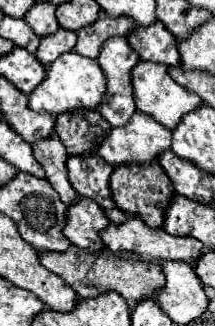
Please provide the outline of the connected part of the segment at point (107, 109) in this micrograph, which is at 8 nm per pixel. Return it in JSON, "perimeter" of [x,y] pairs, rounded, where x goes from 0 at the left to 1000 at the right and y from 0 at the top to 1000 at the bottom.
{"perimeter":[[[535,110],[470,141],[451,190],[498,239],[488,307],[470,307],[470,331],[451,337],[516,387],[591,380],[600,356],[628,344],[609,215],[647,190],[647,172],[600,147],[581,110]]]}

